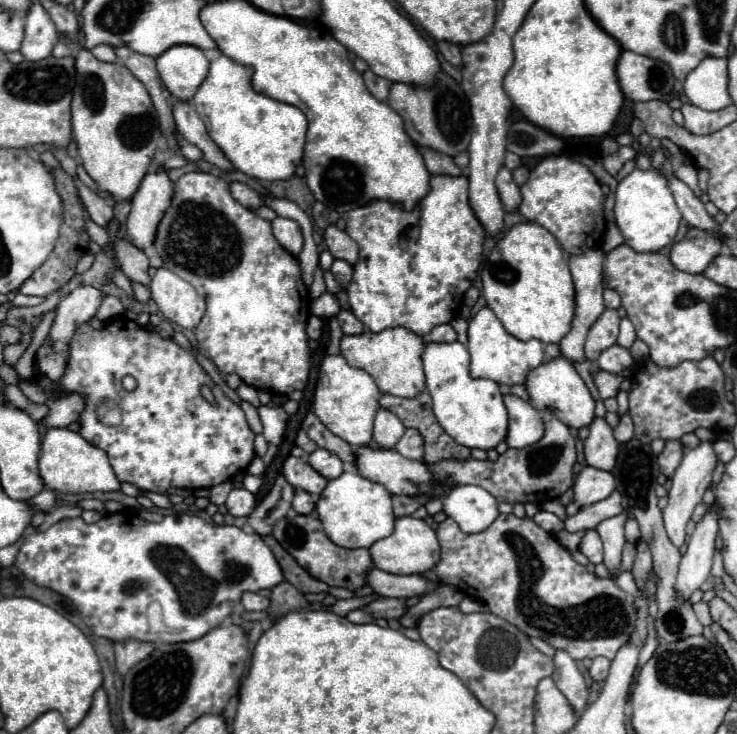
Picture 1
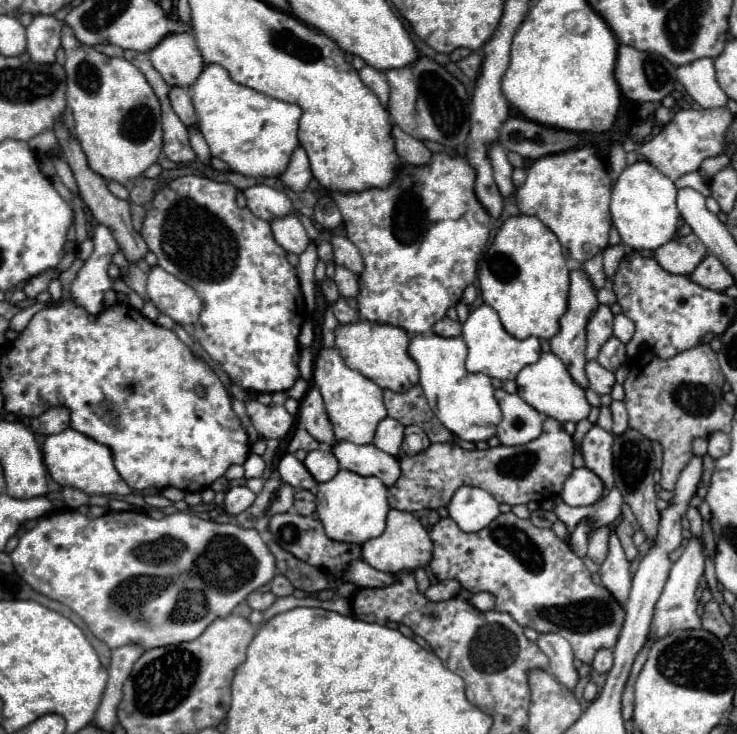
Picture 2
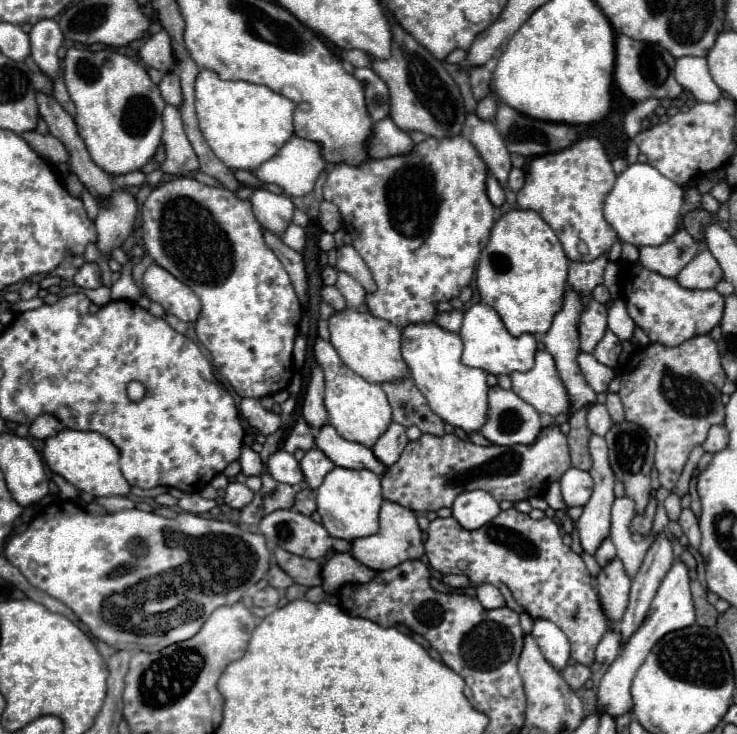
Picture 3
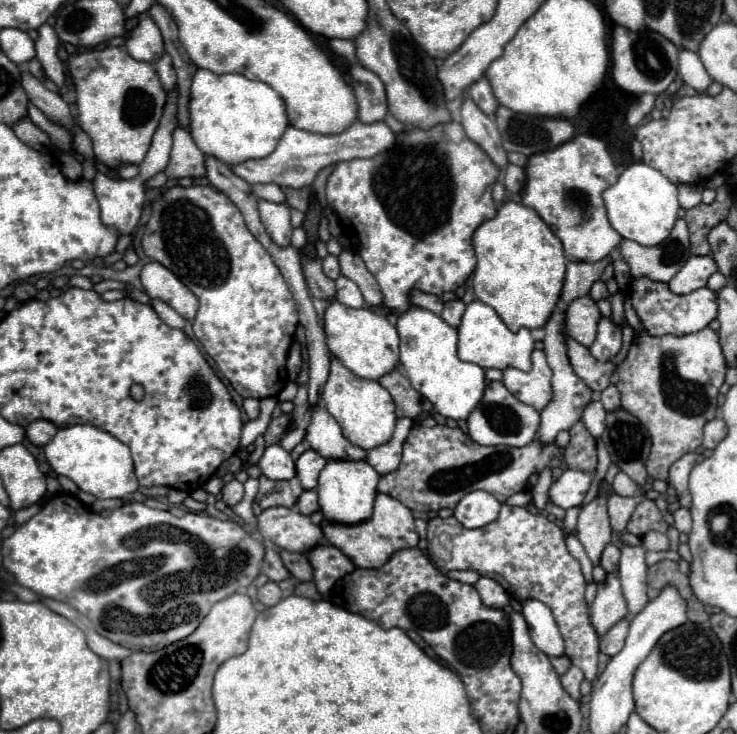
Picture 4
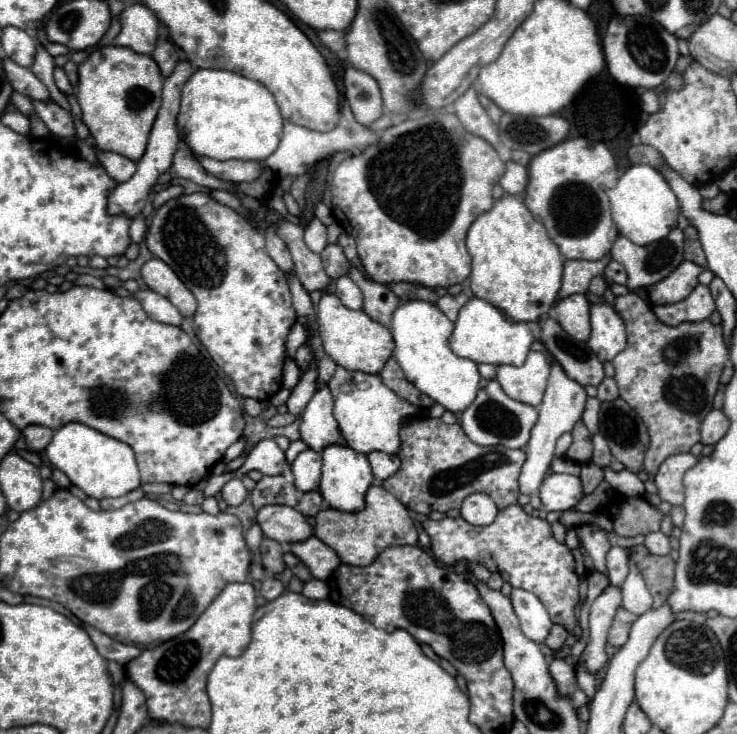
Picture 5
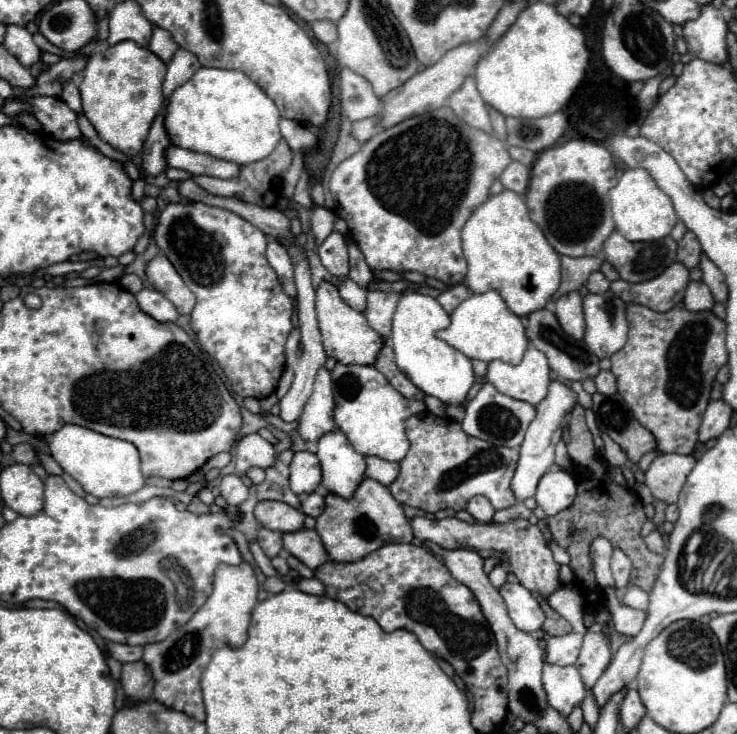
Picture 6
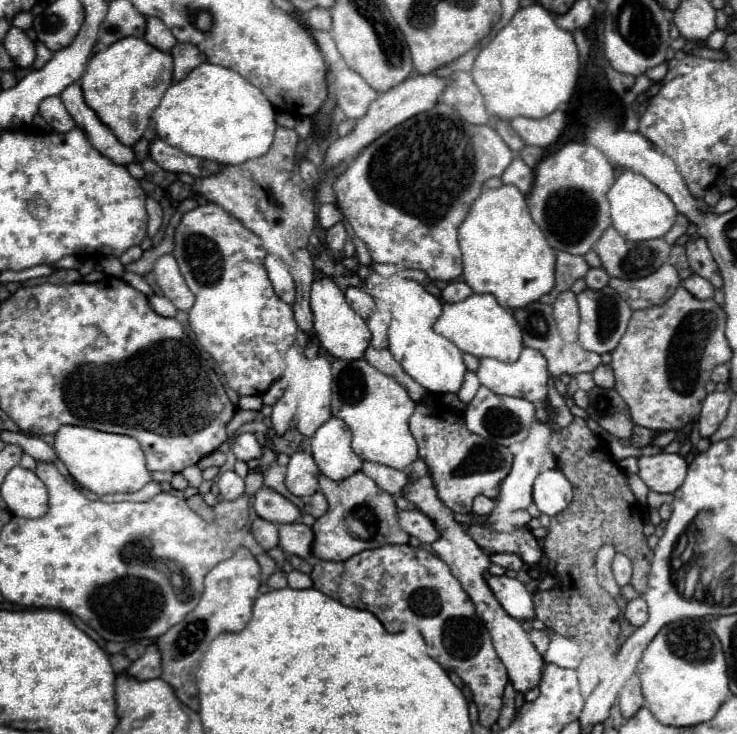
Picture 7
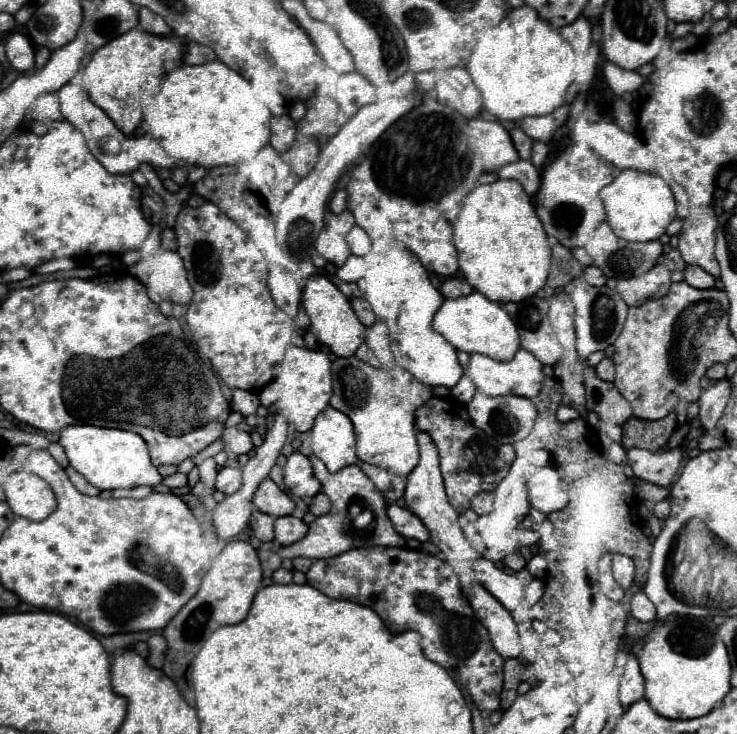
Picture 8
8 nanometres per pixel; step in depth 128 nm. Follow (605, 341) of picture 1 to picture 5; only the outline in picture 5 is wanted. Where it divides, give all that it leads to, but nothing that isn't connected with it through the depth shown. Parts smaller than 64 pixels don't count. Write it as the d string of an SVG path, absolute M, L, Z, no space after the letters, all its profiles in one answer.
M584 294L568 296L556 304L560 326L580 342L586 342L590 336L590 302Z

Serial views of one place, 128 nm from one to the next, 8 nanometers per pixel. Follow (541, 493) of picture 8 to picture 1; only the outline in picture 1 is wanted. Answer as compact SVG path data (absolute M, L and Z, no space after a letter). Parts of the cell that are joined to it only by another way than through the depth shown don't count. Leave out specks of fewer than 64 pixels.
M584 466L578 478L574 480L574 502L566 508L568 516L574 516L578 508L590 506L608 498L616 490L616 478L612 472Z

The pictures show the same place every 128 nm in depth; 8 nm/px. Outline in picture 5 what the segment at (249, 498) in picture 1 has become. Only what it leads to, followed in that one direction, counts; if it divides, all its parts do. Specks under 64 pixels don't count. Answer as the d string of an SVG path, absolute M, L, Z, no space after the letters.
M232 478L232 480L226 482L224 488L222 488L222 498L226 500L228 506L238 506L238 504L242 504L246 496L248 496L248 492L246 492L242 480L238 480L238 478Z

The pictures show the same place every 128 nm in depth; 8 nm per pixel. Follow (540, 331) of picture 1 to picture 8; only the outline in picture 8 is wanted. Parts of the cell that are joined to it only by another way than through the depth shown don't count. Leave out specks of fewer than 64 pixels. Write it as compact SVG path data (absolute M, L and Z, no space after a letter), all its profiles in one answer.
M516 180L476 186L454 222L459 271L468 284L492 302L520 302L544 288L550 270L550 244L530 196Z

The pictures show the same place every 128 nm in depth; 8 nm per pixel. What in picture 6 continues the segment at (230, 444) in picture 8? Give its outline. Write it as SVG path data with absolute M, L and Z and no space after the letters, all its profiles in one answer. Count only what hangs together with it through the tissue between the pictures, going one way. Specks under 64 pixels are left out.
M248 434L238 442L236 448L235 474L242 476L248 468L270 468L276 458L272 458L272 444L264 440L260 434Z

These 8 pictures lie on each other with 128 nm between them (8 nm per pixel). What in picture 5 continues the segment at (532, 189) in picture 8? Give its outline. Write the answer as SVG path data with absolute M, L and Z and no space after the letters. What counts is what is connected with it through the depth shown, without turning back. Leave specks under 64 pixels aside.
M508 162L506 172L500 178L500 186L506 190L506 194L520 196L526 188L526 182L528 182L528 170L516 162Z

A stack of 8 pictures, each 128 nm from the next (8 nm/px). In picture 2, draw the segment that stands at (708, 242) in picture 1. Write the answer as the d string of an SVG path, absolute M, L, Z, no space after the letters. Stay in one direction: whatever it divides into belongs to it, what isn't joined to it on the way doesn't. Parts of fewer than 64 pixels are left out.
M690 232L684 238L670 240L668 244L660 246L654 252L654 258L664 270L672 274L692 274L696 266L706 258L706 254L708 254L706 246L694 232Z

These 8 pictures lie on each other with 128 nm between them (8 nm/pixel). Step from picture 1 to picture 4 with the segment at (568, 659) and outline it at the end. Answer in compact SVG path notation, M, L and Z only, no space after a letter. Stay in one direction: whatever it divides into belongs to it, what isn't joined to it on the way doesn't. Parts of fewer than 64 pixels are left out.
M524 600L522 616L528 622L532 642L536 644L538 650L542 650L552 658L564 656L564 638L546 604L540 604L538 600Z

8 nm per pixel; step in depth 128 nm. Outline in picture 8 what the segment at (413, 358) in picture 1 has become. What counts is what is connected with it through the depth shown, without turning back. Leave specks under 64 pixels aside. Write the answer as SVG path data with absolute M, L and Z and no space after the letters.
M310 276L306 280L302 302L310 316L309 330L320 345L328 347L336 356L352 356L364 342L364 324L356 318L350 300L326 276Z

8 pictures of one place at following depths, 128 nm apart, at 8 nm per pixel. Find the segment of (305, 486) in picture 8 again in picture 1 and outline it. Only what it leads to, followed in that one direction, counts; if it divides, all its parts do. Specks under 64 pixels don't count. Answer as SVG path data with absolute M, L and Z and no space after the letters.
M318 448L316 452L312 452L308 462L316 472L320 472L328 480L332 480L332 478L336 478L336 476L340 476L344 472L342 460L336 454L332 454L332 452L324 450L324 448Z

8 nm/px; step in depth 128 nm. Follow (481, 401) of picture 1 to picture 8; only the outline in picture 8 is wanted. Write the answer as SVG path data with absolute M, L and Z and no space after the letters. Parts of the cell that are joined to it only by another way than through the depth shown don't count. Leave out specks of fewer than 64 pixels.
M400 248L392 250L394 254L386 254L384 264L378 270L370 270L364 276L364 296L374 314L386 320L390 328L390 346L396 364L406 368L422 384L454 388L464 374L456 356L456 348L432 328L432 318L444 302L444 296L430 284L428 272L416 260L416 256L410 252L396 252Z

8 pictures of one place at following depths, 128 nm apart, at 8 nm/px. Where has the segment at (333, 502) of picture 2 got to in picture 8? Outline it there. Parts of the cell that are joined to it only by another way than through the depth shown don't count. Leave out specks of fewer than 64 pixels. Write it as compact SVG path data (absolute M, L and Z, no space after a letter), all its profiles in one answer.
M328 406L316 418L312 430L312 454L320 458L328 472L338 472L358 462L354 426L342 412Z

